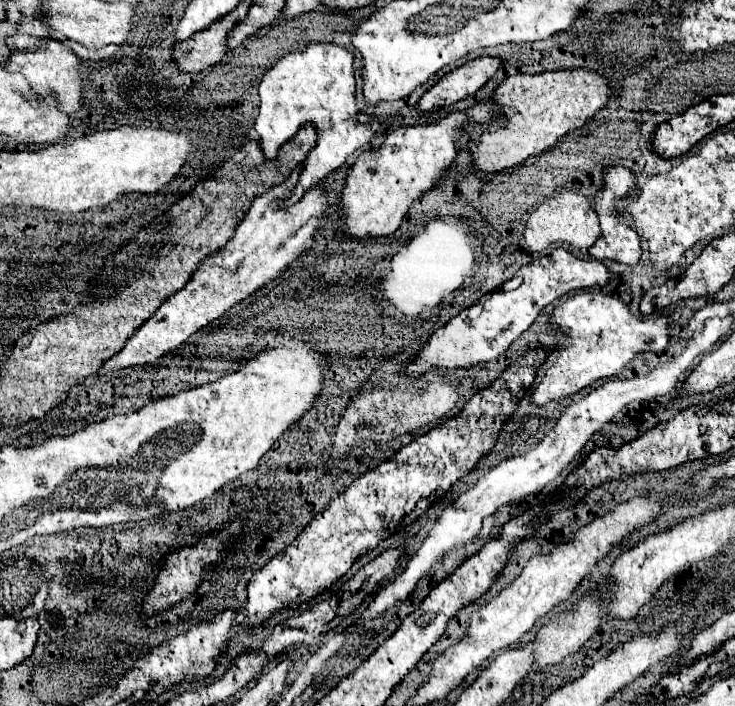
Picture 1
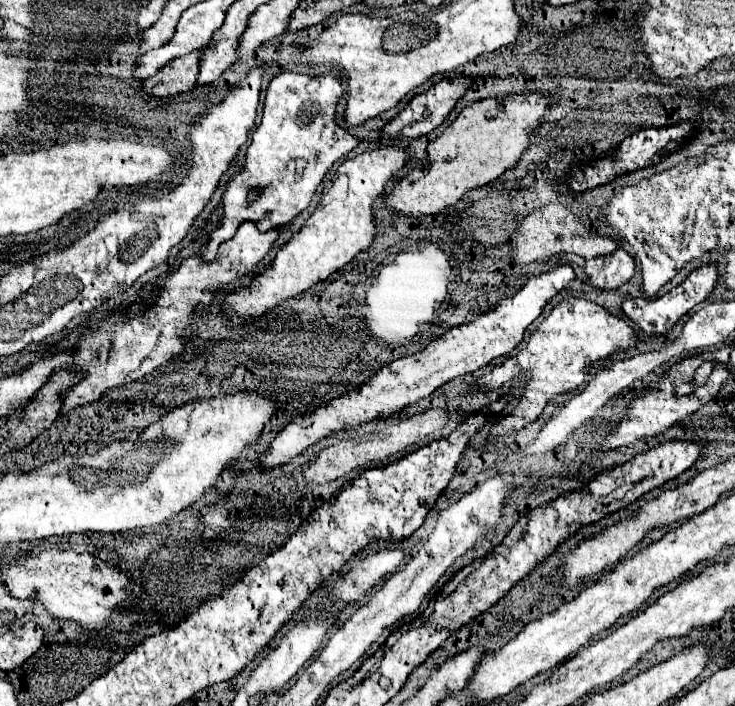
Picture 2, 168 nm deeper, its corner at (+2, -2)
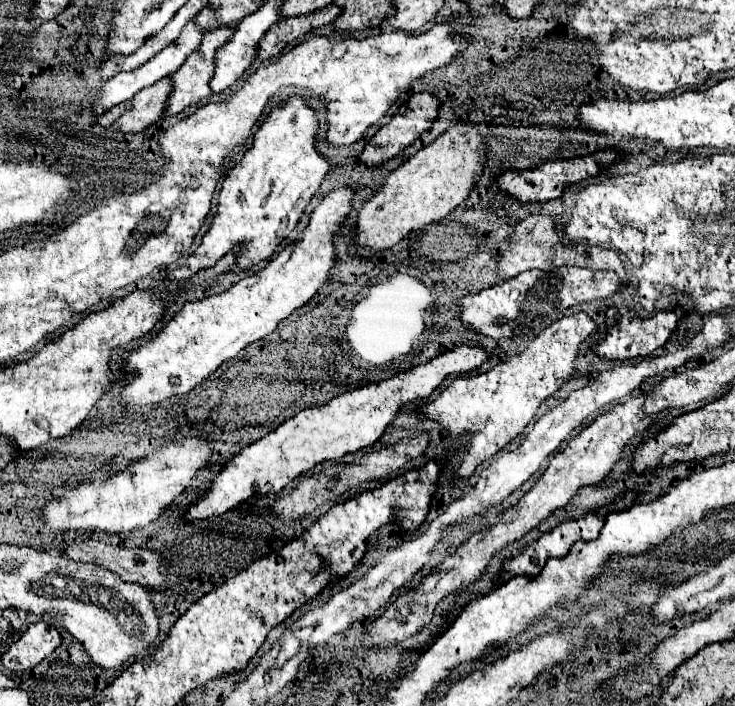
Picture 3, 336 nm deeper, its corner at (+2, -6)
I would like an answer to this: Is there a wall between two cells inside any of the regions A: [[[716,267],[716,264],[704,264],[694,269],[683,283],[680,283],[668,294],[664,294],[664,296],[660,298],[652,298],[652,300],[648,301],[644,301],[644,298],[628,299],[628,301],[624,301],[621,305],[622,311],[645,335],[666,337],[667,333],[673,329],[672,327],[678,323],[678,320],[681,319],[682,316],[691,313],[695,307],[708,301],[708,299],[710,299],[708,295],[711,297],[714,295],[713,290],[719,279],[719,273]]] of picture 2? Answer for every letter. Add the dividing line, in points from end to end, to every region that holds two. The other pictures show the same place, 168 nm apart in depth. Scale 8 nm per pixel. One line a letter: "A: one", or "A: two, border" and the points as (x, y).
A: one

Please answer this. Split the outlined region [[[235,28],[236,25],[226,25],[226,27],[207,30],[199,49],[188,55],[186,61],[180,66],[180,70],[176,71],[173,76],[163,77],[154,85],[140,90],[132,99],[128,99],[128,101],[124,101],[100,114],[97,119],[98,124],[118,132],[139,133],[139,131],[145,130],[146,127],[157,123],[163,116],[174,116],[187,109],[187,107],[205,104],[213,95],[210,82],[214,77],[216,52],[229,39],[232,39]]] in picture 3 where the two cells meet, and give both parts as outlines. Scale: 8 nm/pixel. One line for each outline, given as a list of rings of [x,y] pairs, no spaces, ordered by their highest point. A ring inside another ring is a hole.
[[[226,25],[226,27],[222,26],[214,30],[207,30],[207,34],[204,35],[203,43],[200,44],[199,49],[188,55],[186,61],[180,66],[180,70],[173,74],[173,88],[167,99],[164,116],[174,116],[187,109],[187,107],[203,105],[212,97],[213,91],[212,87],[210,87],[210,82],[212,82],[212,77],[214,77],[216,52],[229,39],[232,39],[235,28],[236,25]]]
[[[172,76],[163,77],[154,85],[140,90],[132,99],[100,114],[97,122],[118,132],[139,133],[164,116],[172,88]]]

